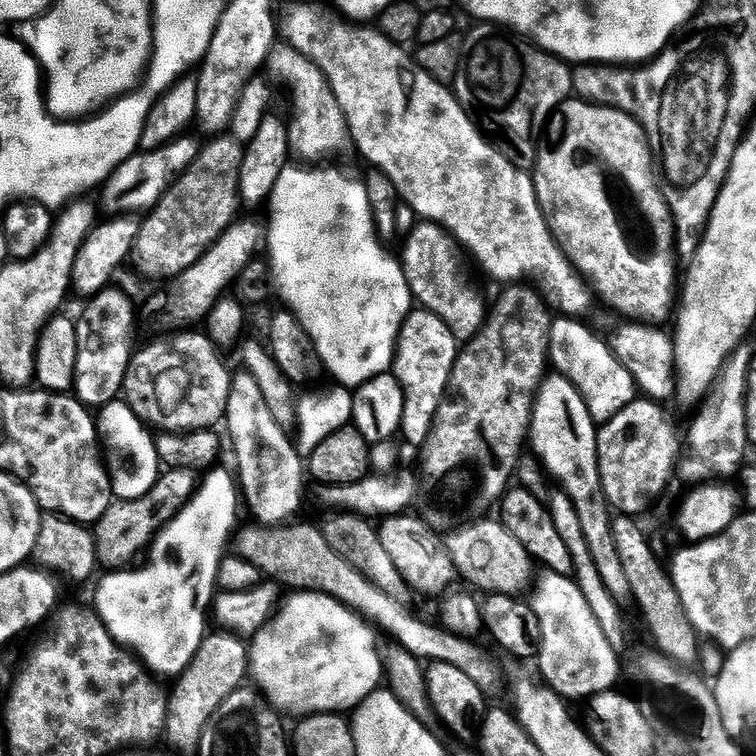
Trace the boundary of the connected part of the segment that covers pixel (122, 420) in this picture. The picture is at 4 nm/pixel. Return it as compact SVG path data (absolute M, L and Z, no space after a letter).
M117 398L98 412L98 436L106 449L106 467L116 500L137 500L154 487L162 475L162 461L149 425L132 409L131 403Z

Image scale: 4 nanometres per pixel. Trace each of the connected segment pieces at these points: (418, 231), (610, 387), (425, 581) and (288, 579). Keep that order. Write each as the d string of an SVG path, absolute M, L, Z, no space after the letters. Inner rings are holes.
M420 222L404 244L404 283L410 286L415 303L438 314L438 318L442 318L442 322L450 326L458 342L474 339L486 323L484 292L480 289L479 282L472 277L471 267L473 265L460 241L439 224Z
M565 316L553 321L549 361L557 373L577 388L593 420L601 426L637 399L638 389L633 371L618 356L614 357L607 344L582 323L579 319Z
M394 514L387 517L379 527L381 542L388 551L393 563L396 565L400 576L405 580L408 588L413 593L424 596L445 595L452 587L452 582L458 578L457 568L449 551L440 550L433 540L424 536L429 535L429 528L423 517L413 514Z
M294 524L287 526L255 526L241 527L234 536L235 555L258 566L265 577L276 581L288 590L307 590L324 592L340 603L345 604L354 612L367 618L377 629L385 628L393 636L395 643L424 662L442 660L458 666L482 689L485 697L492 698L495 692L504 688L504 676L500 668L471 639L460 639L452 636L444 628L435 623L427 624L419 620L401 601L378 588L350 564L339 557L331 549L330 542L324 537L323 531L312 524Z

